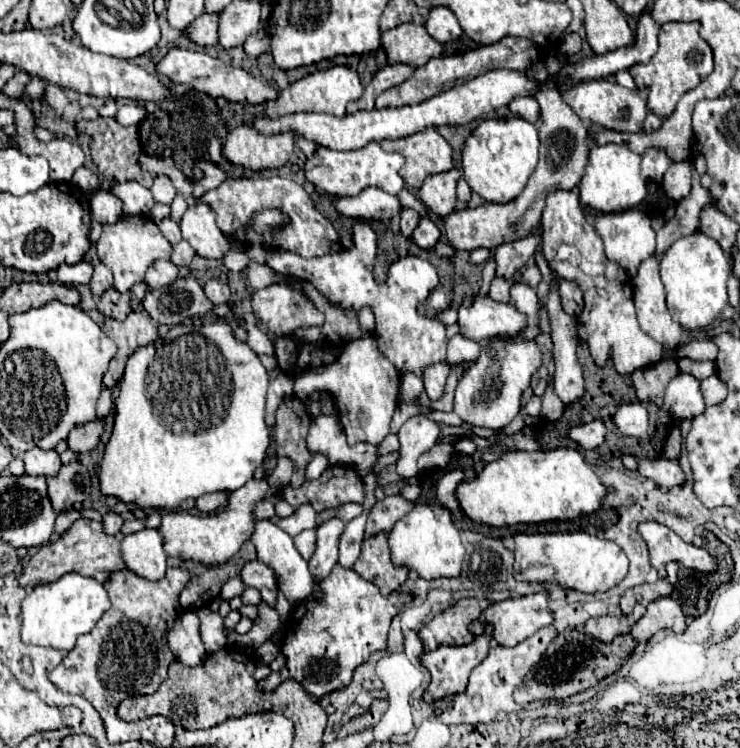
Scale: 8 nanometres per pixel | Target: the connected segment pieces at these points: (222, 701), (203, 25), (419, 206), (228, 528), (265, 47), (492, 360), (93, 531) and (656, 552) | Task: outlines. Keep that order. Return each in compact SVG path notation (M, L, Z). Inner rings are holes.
M225 647L221 651L211 653L209 657L193 667L183 665L181 661L173 661L169 665L169 675L153 695L127 697L117 707L117 717L123 721L137 721L151 715L165 715L175 725L183 729L211 729L231 717L245 717L259 711L269 711L269 707L261 707L261 693L257 691L257 681L253 679L255 659L235 651L233 647Z
M205 13L189 27L187 35L197 45L211 47L217 45L217 27L219 27L219 13Z
M404 188L401 193L399 193L399 197L401 197L401 201L403 201L405 207L411 207L411 209L419 211L421 217L427 217L427 215L423 213L423 203L417 203L417 199L415 199L411 193L407 193L407 189Z
M249 480L241 489L231 493L225 509L213 515L191 515L189 511L169 511L163 515L159 533L163 535L163 549L169 557L179 557L183 561L197 561L203 565L219 565L221 561L229 561L245 541L251 539L255 531L255 505L267 495L267 481Z
M261 29L259 33L255 33L255 35L251 35L247 41L245 41L245 53L247 53L247 57L259 57L261 53L267 53L269 51L269 37L267 37L267 33L265 33L265 29Z
M513 283L509 303L519 311L527 313L527 329L519 337L511 339L511 343L491 343L489 347L485 347L479 359L467 367L465 375L461 377L455 389L455 413L475 427L501 429L509 425L513 417L519 413L523 389L529 387L533 375L541 365L541 351L537 343L533 343L535 335L539 333L539 299L535 295L535 289L531 289L527 283Z
M81 517L71 525L71 529L67 533L63 533L57 541L43 545L23 565L23 575L19 577L19 583L21 583L21 587L35 587L35 585L57 581L59 577L63 577L65 573L71 573L71 571L75 571L79 575L93 577L99 583L103 583L103 581L107 581L109 573L121 571L121 569L125 569L125 563L121 559L119 541L111 535L105 535L99 521L91 521L91 519Z
M641 523L639 533L643 535L647 547L649 547L649 557L651 565L657 569L659 577L665 577L665 565L669 561L677 561L685 565L687 569L695 569L701 573L711 573L715 571L717 563L715 557L711 557L705 549L695 547L691 543L685 543L675 531L671 531L665 525L659 523Z

